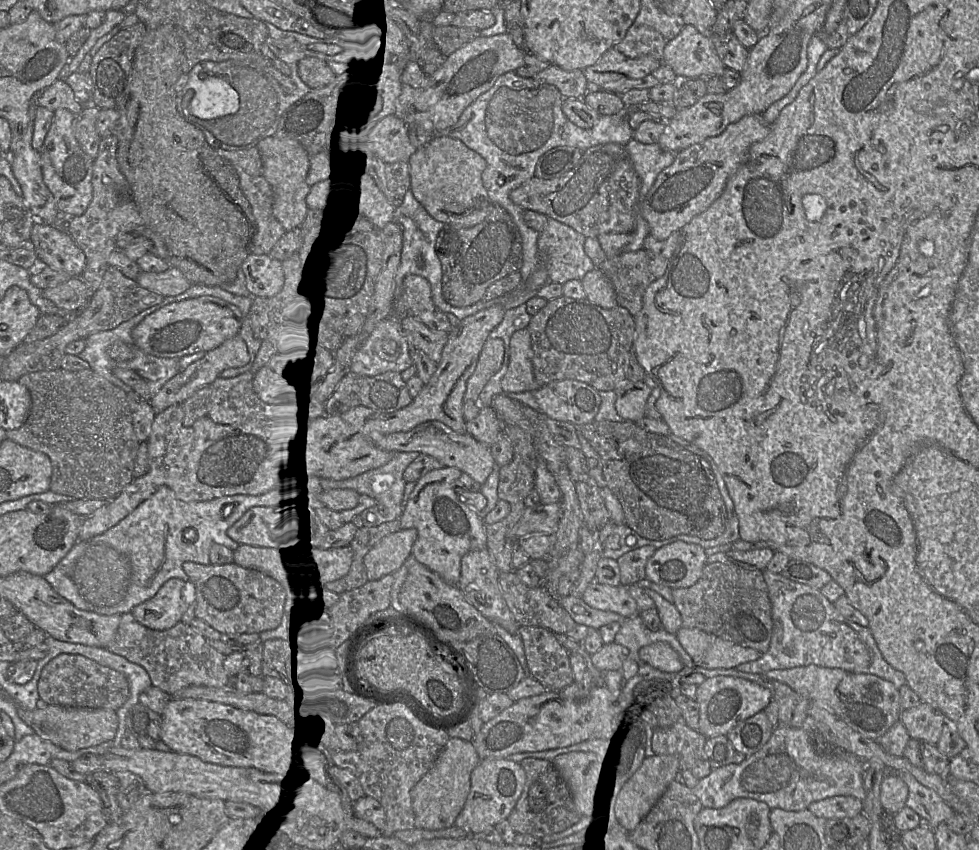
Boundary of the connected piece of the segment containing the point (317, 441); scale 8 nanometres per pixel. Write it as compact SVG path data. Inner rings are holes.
M494 305L464 318L457 327L452 328L435 373L408 406L391 413L379 413L365 406L357 406L336 418L323 416L306 422L292 446L297 476L303 479L339 481L385 465L394 453L376 448L370 440L372 432L408 432L425 422L439 421L459 434L467 433L463 418L467 381L476 368L490 332L500 324L505 312L501 305Z

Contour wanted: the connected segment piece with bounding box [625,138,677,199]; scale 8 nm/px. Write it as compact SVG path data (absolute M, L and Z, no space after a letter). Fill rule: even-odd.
M634 138L625 145L625 149L640 180L640 195L643 199L659 173L674 162L677 153L664 151L658 144L643 144Z

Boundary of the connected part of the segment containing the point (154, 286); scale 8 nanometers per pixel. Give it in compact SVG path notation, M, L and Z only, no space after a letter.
M176 267L160 273L141 272L135 281L143 288L161 294L163 297L177 296L192 285Z

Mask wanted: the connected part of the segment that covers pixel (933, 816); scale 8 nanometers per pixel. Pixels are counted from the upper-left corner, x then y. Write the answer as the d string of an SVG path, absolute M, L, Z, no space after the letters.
M890 770L888 772L895 772L907 784L909 793L905 805L914 810L921 818L926 819L930 823L931 829L935 830L941 822L946 822L955 815L956 812L934 790L919 783L909 772Z

